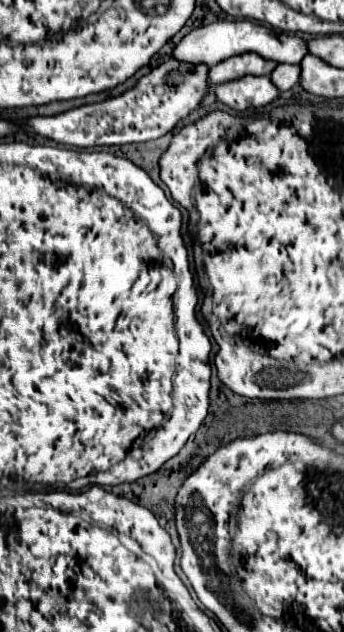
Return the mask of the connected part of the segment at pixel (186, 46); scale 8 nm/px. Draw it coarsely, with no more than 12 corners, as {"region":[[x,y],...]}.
{"region":[[250,20],[212,22],[174,48],[174,58],[214,66],[256,52],[300,64],[308,44]]}

